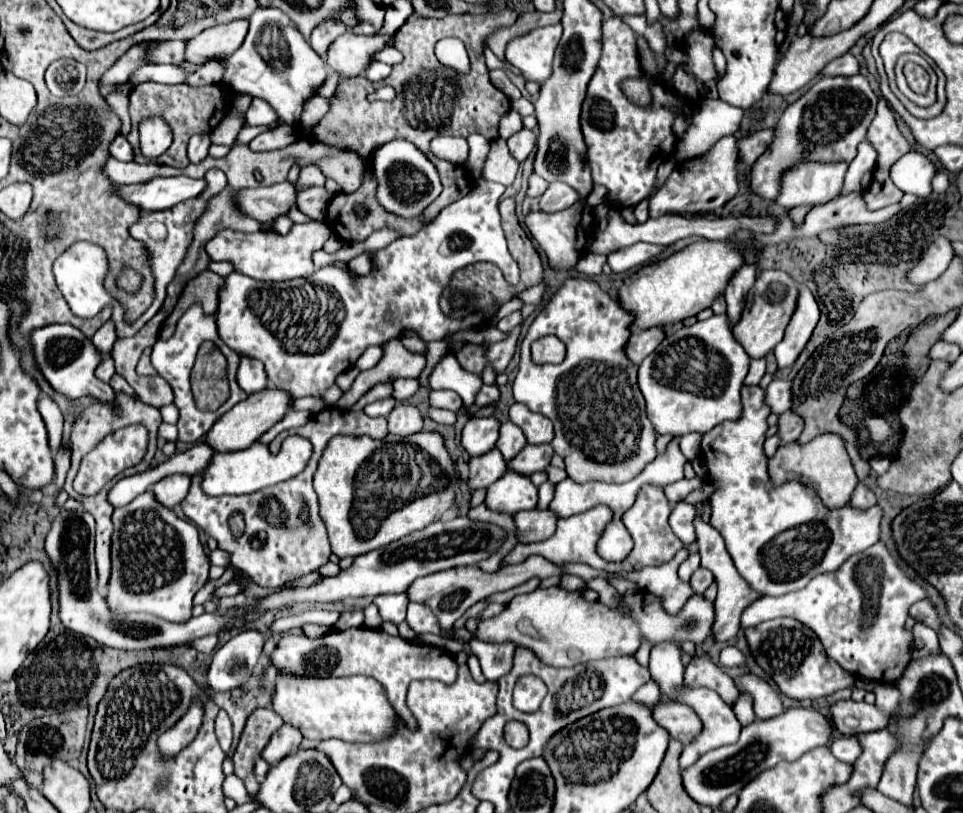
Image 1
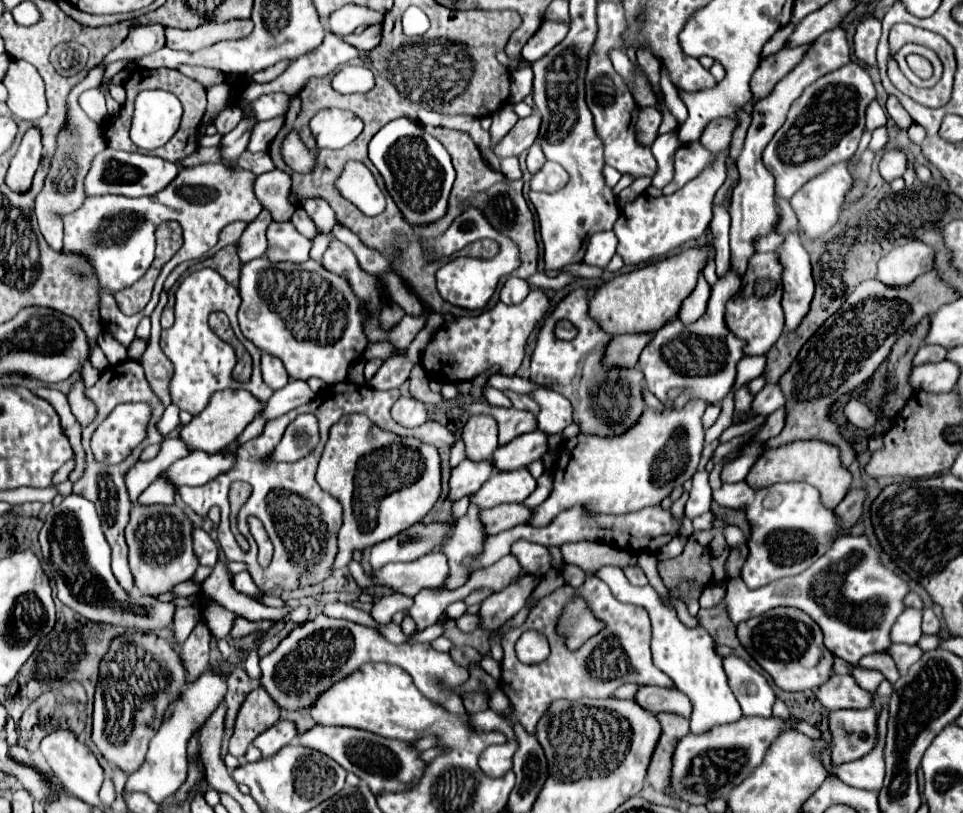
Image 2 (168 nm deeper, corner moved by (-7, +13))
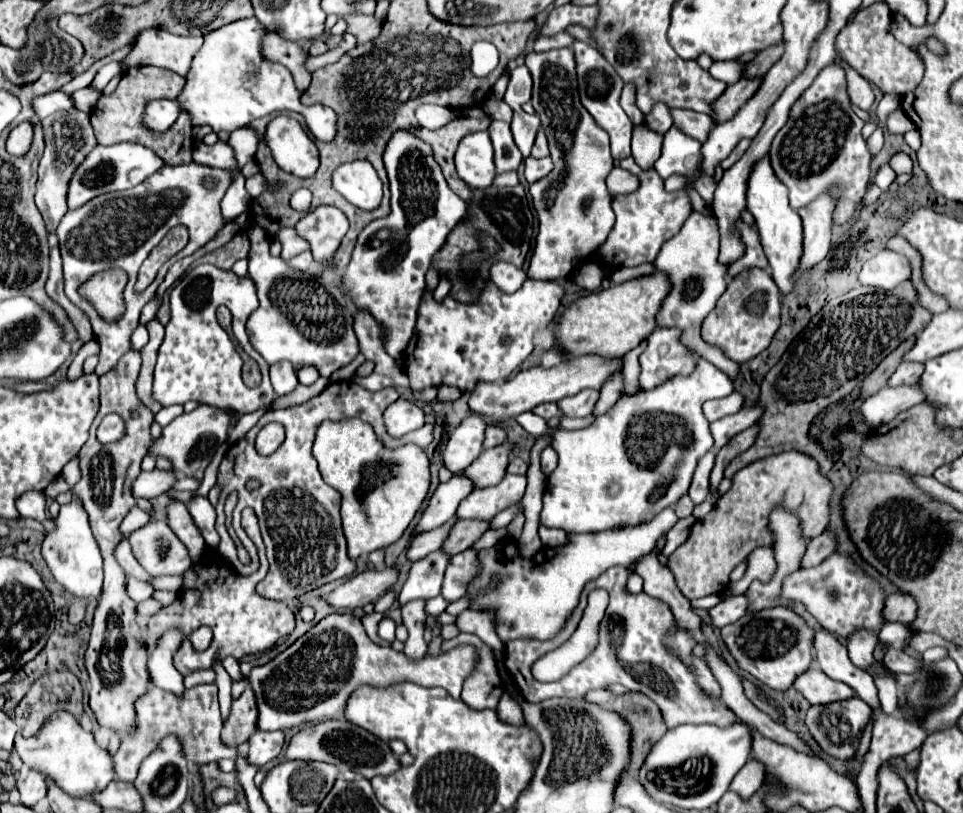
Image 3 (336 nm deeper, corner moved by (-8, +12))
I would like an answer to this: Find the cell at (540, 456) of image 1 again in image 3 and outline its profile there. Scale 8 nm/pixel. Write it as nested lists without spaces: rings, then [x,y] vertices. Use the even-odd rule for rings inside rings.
[[[501,444],[497,448],[485,450],[465,472],[463,476],[473,482],[473,488],[487,488],[495,486],[497,482],[503,480],[505,468],[509,464],[509,454],[511,454],[511,444]]]

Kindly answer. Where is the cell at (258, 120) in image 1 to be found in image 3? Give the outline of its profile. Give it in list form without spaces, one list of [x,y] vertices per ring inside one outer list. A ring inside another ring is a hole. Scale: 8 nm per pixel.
[[[253,16],[231,22],[207,34],[201,50],[191,62],[191,68],[187,72],[187,84],[177,96],[177,100],[151,100],[145,110],[145,124],[151,130],[165,132],[185,110],[191,116],[193,126],[207,124],[217,134],[221,130],[233,132],[237,128],[243,128],[245,124],[271,112],[293,110],[307,118],[307,127],[317,140],[333,140],[337,114],[321,104],[303,106],[299,102],[299,90],[293,84],[291,72],[283,64],[271,62],[261,54],[261,42],[267,32],[269,30],[261,26],[261,22]]]

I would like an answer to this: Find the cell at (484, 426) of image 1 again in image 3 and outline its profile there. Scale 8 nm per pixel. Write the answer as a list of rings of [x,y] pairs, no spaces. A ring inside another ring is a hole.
[[[471,414],[453,430],[443,450],[443,464],[447,470],[459,474],[481,454],[485,428],[485,420],[481,416]]]

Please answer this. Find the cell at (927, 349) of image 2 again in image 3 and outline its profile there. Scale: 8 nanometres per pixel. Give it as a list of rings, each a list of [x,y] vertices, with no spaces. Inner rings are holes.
[[[901,362],[899,368],[895,370],[895,374],[889,378],[887,386],[907,386],[917,382],[923,372],[923,364],[911,364],[911,362]]]

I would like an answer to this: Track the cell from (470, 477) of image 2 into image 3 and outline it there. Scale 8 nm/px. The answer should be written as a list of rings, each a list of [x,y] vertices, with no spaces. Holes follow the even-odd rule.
[[[455,474],[449,482],[439,484],[433,492],[427,508],[421,514],[421,520],[413,528],[413,534],[423,534],[427,530],[433,530],[437,526],[443,526],[455,516],[455,510],[459,502],[473,490],[471,480],[467,480],[463,474]]]

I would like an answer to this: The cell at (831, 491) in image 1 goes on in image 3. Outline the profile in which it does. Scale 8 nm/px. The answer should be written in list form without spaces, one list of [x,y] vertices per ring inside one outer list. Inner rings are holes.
[[[781,452],[745,466],[733,476],[731,488],[717,500],[715,508],[693,524],[689,542],[669,556],[669,568],[685,598],[721,594],[727,588],[731,570],[755,548],[773,548],[769,514],[775,506],[789,508],[801,520],[805,538],[823,534],[829,524],[829,498],[833,484],[819,472],[817,462],[803,452]]]

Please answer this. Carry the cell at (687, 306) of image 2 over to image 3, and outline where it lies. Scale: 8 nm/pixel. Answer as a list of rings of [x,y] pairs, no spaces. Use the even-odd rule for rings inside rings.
[[[693,210],[693,214],[685,220],[685,226],[661,248],[661,254],[657,254],[655,268],[667,276],[671,282],[671,290],[665,296],[659,312],[657,312],[657,326],[661,328],[679,328],[681,330],[681,344],[689,350],[701,354],[709,362],[713,362],[717,368],[721,368],[729,378],[737,376],[739,364],[731,362],[719,348],[713,348],[699,338],[699,322],[715,308],[717,298],[723,294],[727,280],[727,266],[717,264],[719,258],[719,226],[717,218],[713,214],[703,214]]]

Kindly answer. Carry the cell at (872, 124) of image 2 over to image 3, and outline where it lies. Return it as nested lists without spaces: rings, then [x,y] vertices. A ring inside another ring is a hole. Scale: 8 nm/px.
[[[843,68],[847,72],[847,90],[849,90],[849,98],[855,106],[859,106],[861,110],[871,110],[873,102],[875,102],[875,94],[871,90],[871,84],[861,78],[853,68]]]

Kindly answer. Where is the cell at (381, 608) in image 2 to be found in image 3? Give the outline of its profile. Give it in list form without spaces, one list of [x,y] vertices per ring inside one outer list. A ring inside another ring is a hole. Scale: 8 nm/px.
[[[443,550],[431,552],[427,558],[415,562],[409,570],[409,578],[399,592],[399,602],[405,604],[415,598],[433,598],[441,594],[443,572],[449,562],[449,556]]]

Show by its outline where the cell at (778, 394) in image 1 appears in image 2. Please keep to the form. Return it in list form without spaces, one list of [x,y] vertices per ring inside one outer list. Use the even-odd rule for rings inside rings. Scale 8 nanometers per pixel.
[[[776,383],[764,385],[764,389],[754,397],[752,403],[752,411],[756,415],[770,415],[780,407],[784,407],[784,393],[780,393],[780,385]]]

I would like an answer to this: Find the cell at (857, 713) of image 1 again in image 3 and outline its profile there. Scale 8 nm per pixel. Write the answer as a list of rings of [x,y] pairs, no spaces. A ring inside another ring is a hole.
[[[811,664],[805,674],[799,674],[797,682],[793,682],[793,688],[803,694],[811,704],[829,704],[855,696],[855,692],[847,684],[825,676],[817,664]]]

